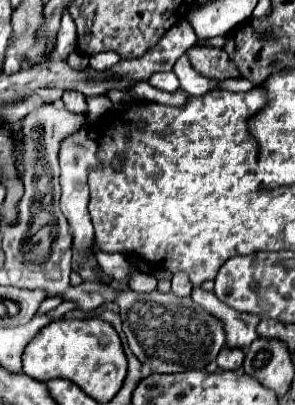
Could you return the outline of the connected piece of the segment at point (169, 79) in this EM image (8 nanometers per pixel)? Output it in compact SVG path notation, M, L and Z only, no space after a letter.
M155 72L149 78L149 84L159 88L159 90L165 90L165 92L179 90L179 80L177 80L177 76L173 72Z

